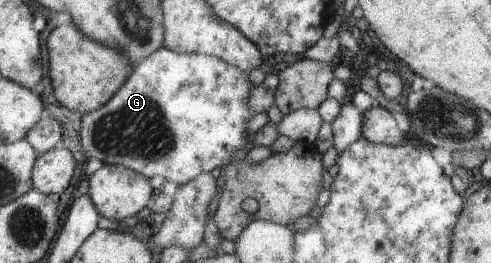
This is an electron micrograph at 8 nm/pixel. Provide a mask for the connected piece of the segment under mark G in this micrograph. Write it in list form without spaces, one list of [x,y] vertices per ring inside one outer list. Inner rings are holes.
[[[160,47],[154,50],[148,57],[136,61],[132,65],[132,69],[124,83],[106,105],[102,105],[96,111],[83,114],[81,121],[81,137],[83,139],[83,148],[87,153],[99,159],[103,164],[114,164],[115,166],[122,166],[130,168],[136,173],[142,174],[144,177],[154,177],[160,175],[166,181],[174,181],[176,185],[188,184],[201,173],[210,172],[214,167],[222,167],[229,163],[230,155],[237,149],[249,148],[251,144],[252,135],[246,133],[246,122],[252,115],[253,111],[247,106],[250,93],[253,87],[251,86],[249,77],[236,66],[230,65],[229,62],[224,61],[216,56],[211,56],[203,53],[176,53],[172,50]]]

